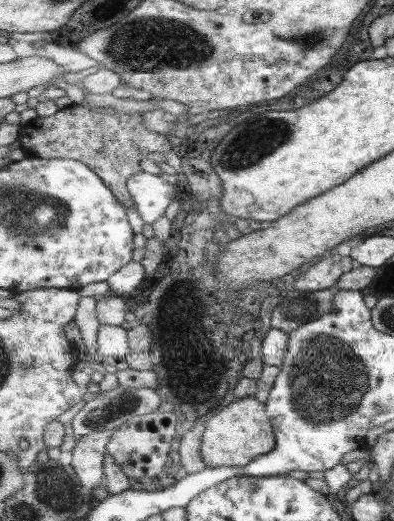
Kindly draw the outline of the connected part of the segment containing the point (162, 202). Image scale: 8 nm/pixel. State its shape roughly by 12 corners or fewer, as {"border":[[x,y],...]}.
{"border":[[136,173],[129,192],[145,224],[164,217],[180,187]]}

